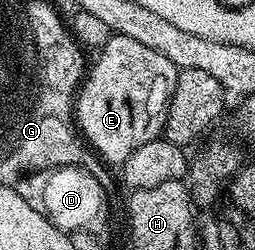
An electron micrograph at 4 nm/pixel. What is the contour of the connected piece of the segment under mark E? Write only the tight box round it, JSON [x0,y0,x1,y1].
[74,34,178,165]

